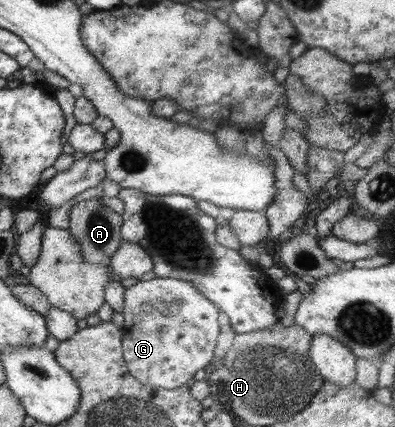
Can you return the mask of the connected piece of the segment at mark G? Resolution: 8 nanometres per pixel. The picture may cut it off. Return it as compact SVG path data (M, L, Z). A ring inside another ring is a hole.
M152 278L125 288L122 354L128 372L140 384L172 390L196 379L212 358L218 313L194 286L173 278Z

